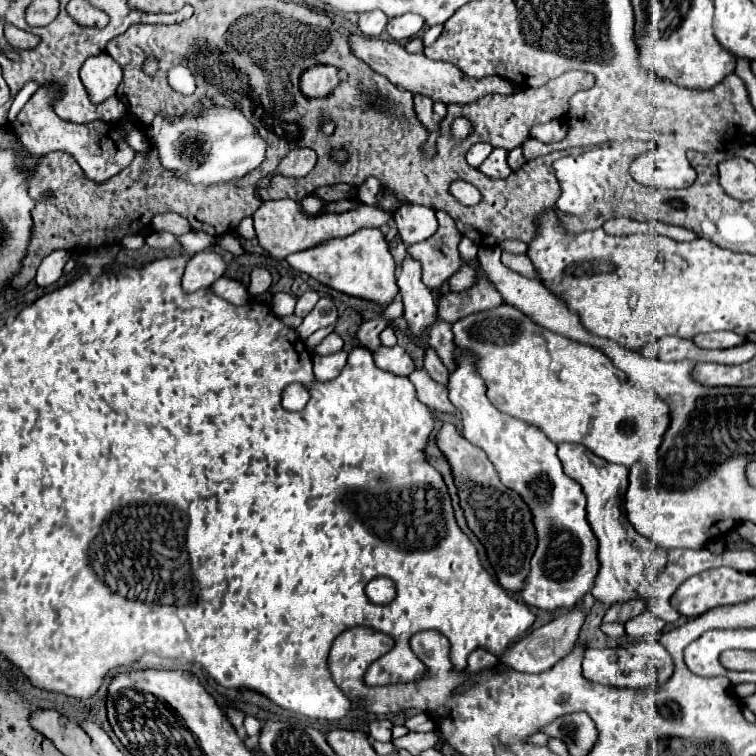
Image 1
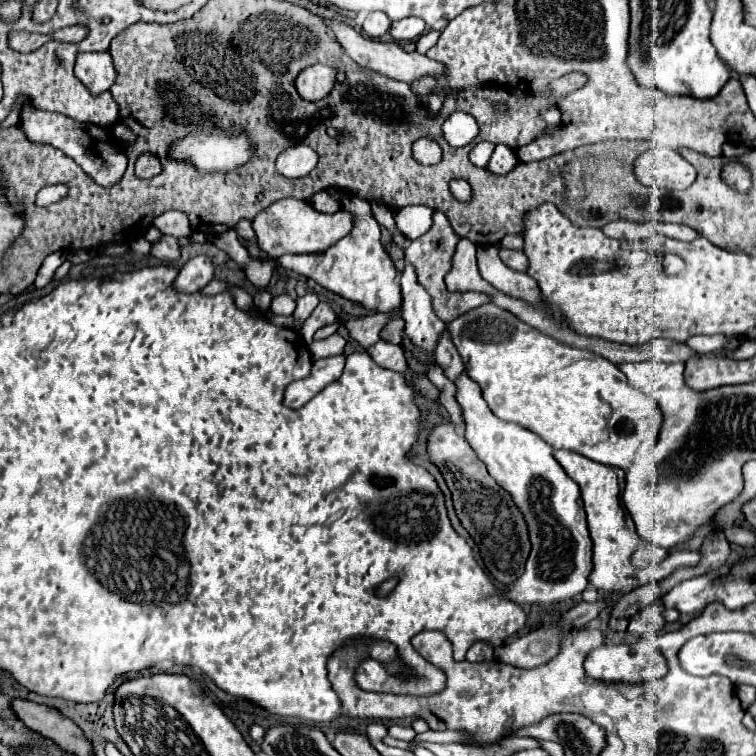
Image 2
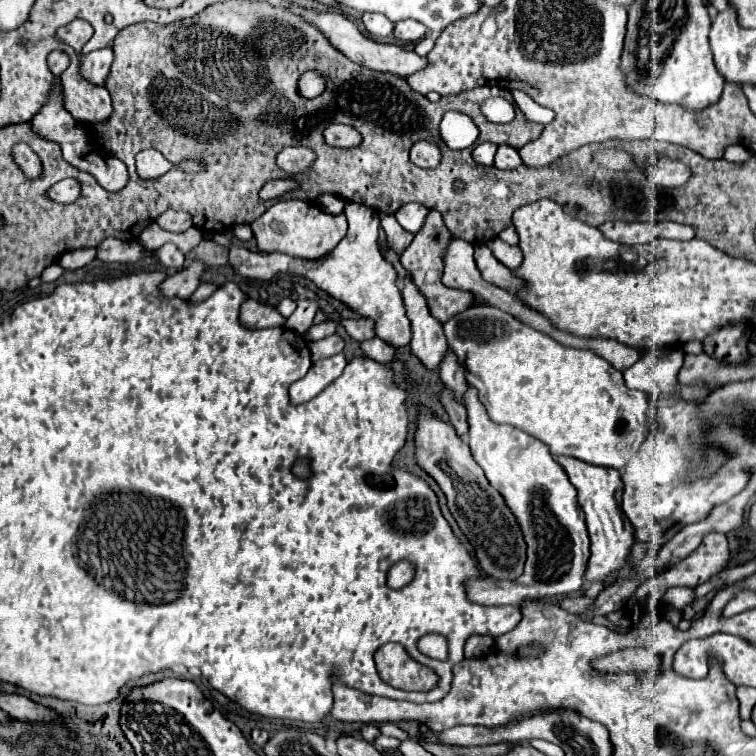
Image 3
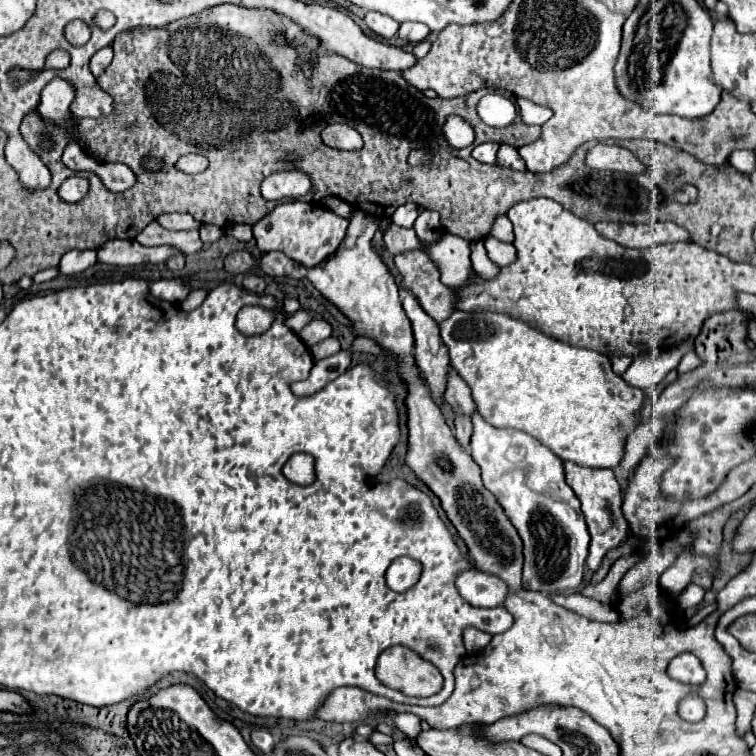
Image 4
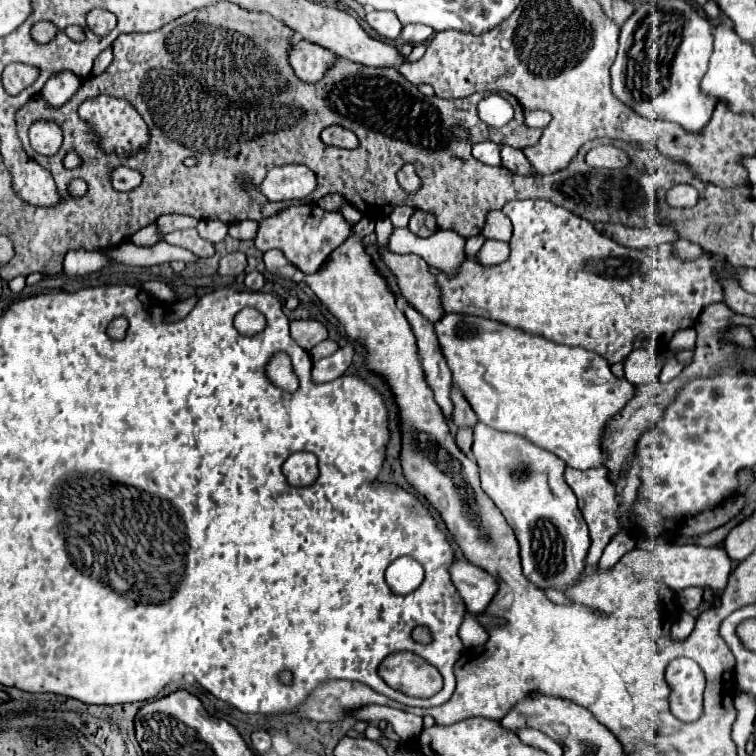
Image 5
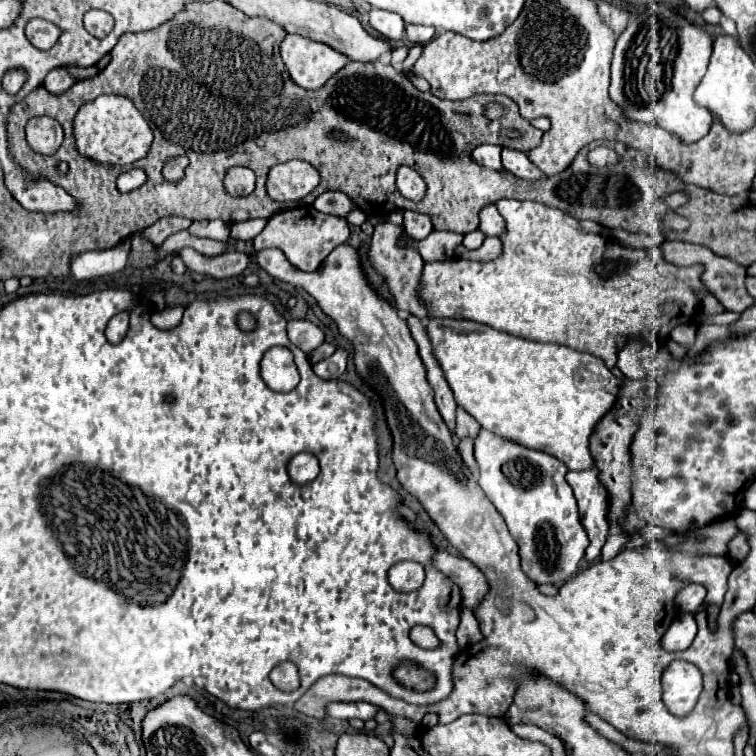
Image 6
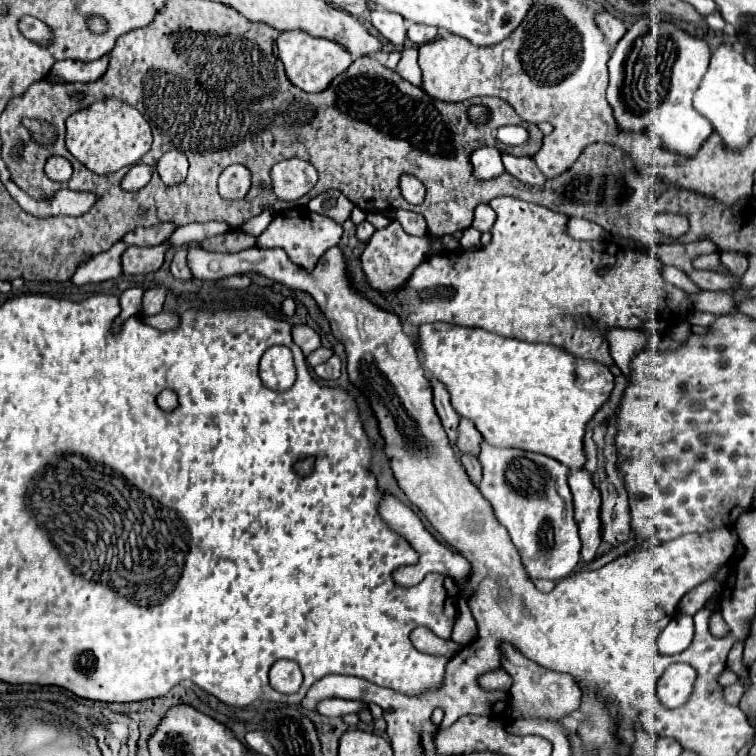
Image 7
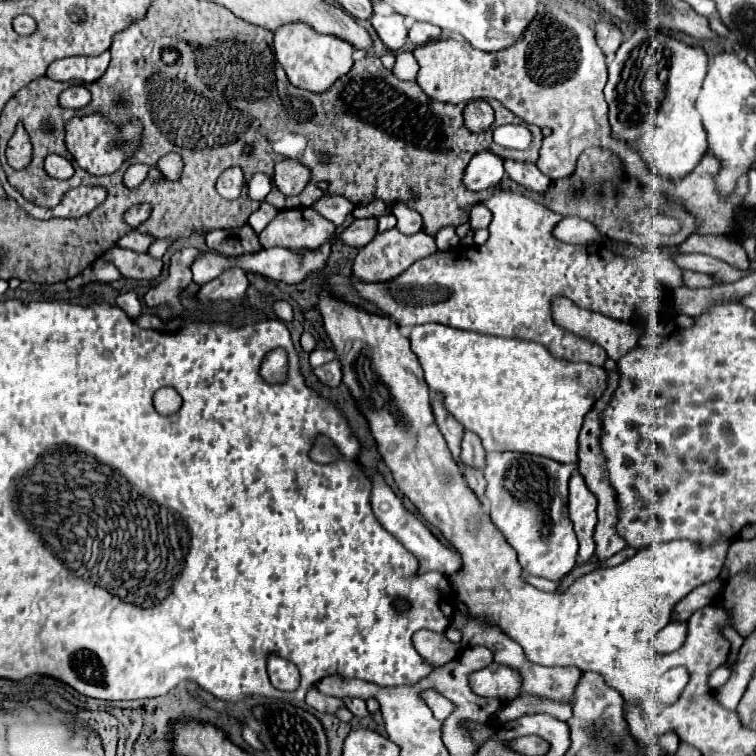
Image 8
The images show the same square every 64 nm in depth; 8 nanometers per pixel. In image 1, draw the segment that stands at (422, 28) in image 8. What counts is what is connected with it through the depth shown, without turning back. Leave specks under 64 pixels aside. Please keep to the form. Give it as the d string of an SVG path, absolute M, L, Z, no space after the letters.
M404 14L404 16L396 16L390 18L386 32L394 38L394 40L410 40L416 34L420 34L424 28L424 18L418 14Z

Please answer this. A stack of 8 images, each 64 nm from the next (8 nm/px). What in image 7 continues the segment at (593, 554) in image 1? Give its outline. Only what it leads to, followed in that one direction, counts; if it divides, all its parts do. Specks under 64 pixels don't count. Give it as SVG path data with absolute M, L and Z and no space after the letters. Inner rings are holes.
M486 440L480 444L478 460L482 464L480 492L492 504L496 518L508 530L512 542L518 546L524 568L532 580L560 582L574 572L580 562L580 536L574 520L574 502L566 484L568 466L548 458L516 448L496 448ZM564 484L564 496L554 486ZM386 494L386 498L380 504L380 514L382 518L388 522L388 526L392 526L392 530L396 530L400 536L404 536L418 552L420 552L420 560L414 566L406 566L406 568L398 568L398 572L394 572L394 582L398 586L416 586L422 582L422 578L428 572L438 572L442 576L450 576L452 580L462 580L468 582L468 576L471 572L471 564L458 552L449 547L442 546L422 524L422 520L408 508L404 506L400 500L396 500L392 494ZM538 546L538 548L536 548Z

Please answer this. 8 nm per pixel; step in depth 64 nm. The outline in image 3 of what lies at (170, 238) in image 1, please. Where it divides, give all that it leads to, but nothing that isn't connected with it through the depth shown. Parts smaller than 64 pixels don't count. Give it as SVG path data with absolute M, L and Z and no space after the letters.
M164 244L162 248L158 248L154 252L156 252L156 258L160 260L160 264L164 268L170 268L170 270L180 270L180 268L183 268L185 255L174 244Z

